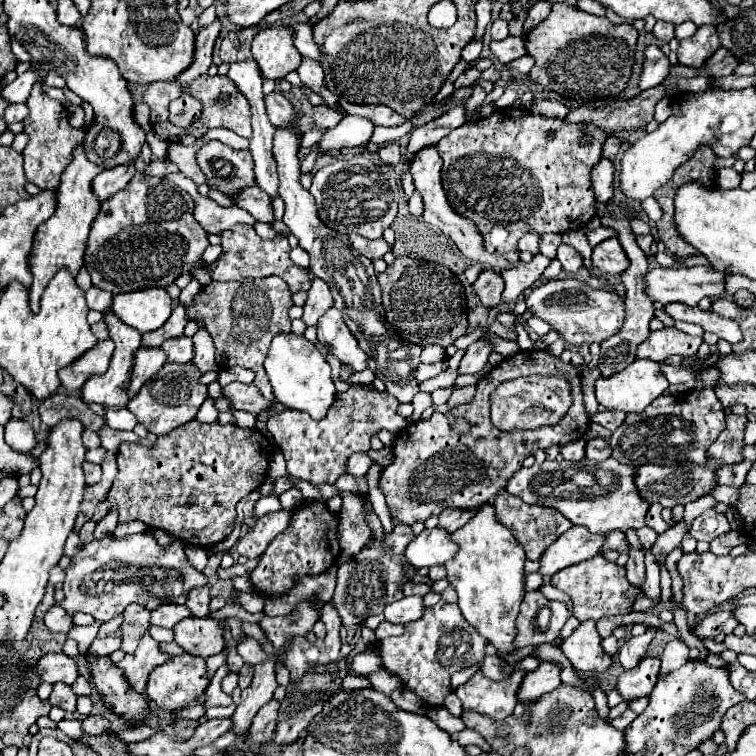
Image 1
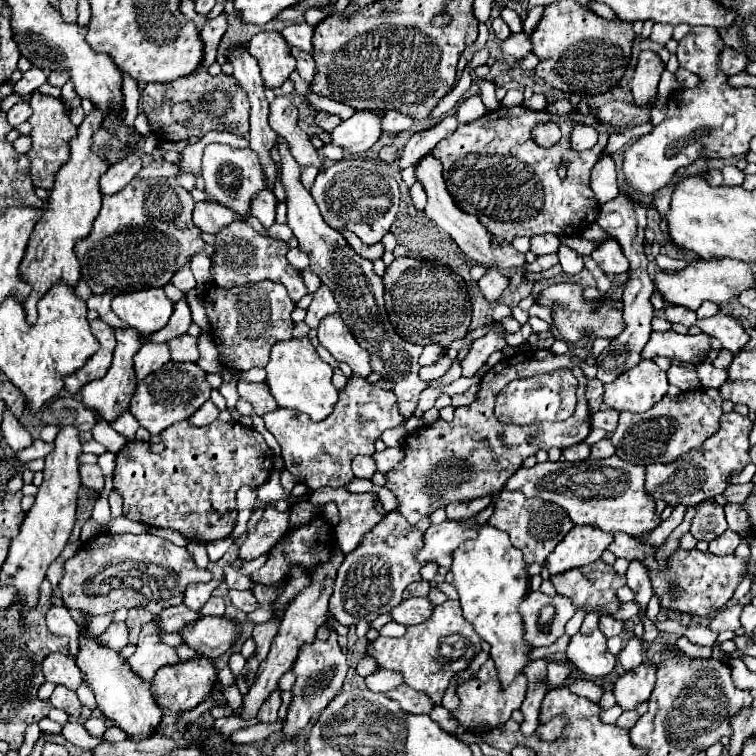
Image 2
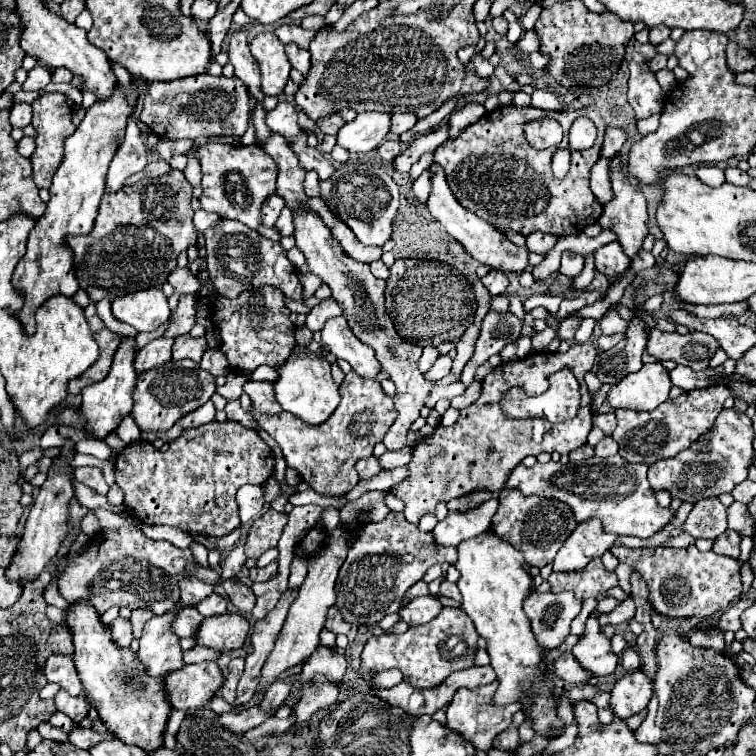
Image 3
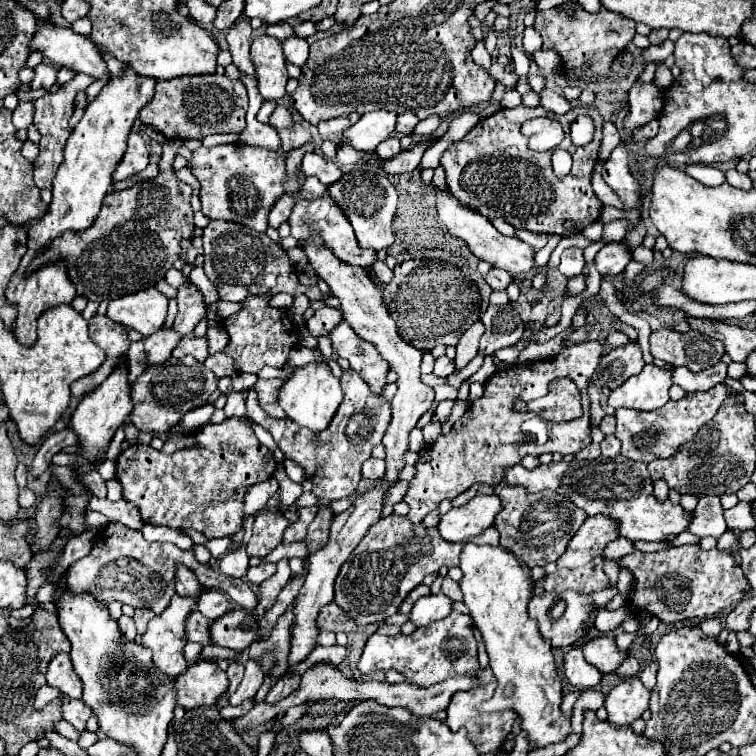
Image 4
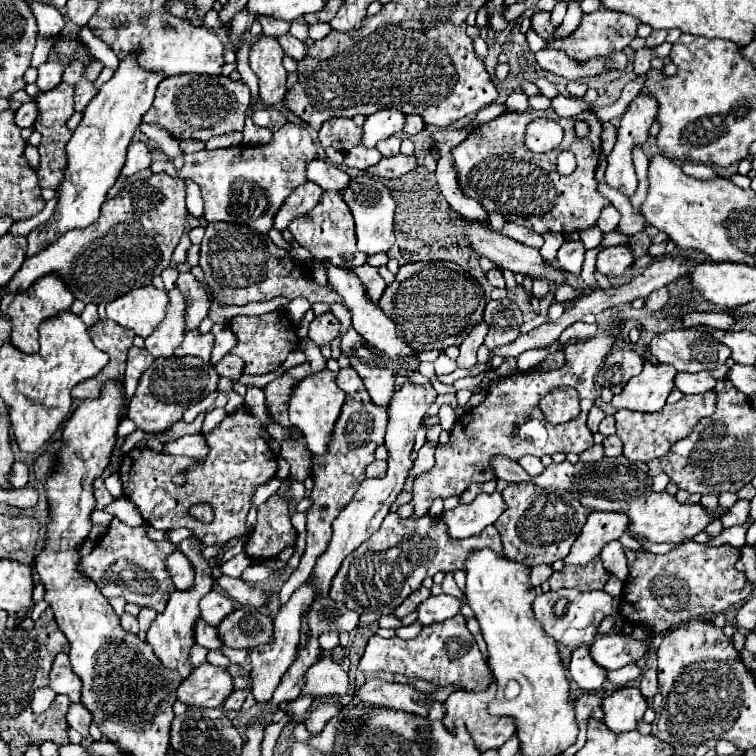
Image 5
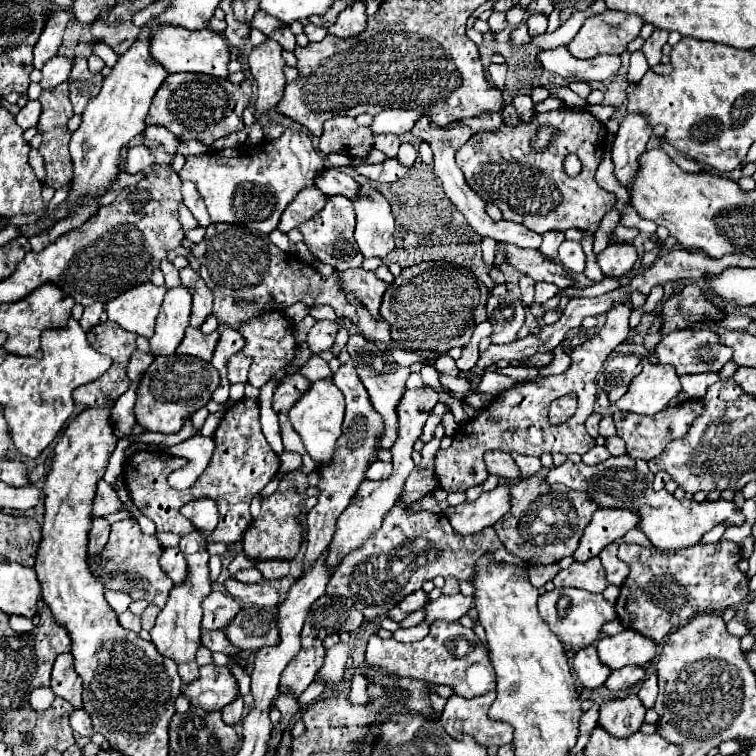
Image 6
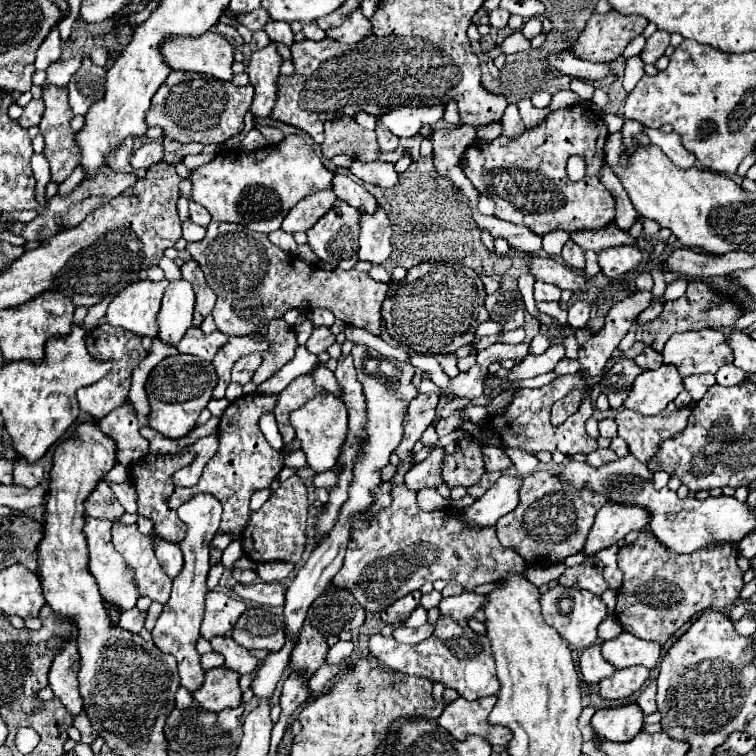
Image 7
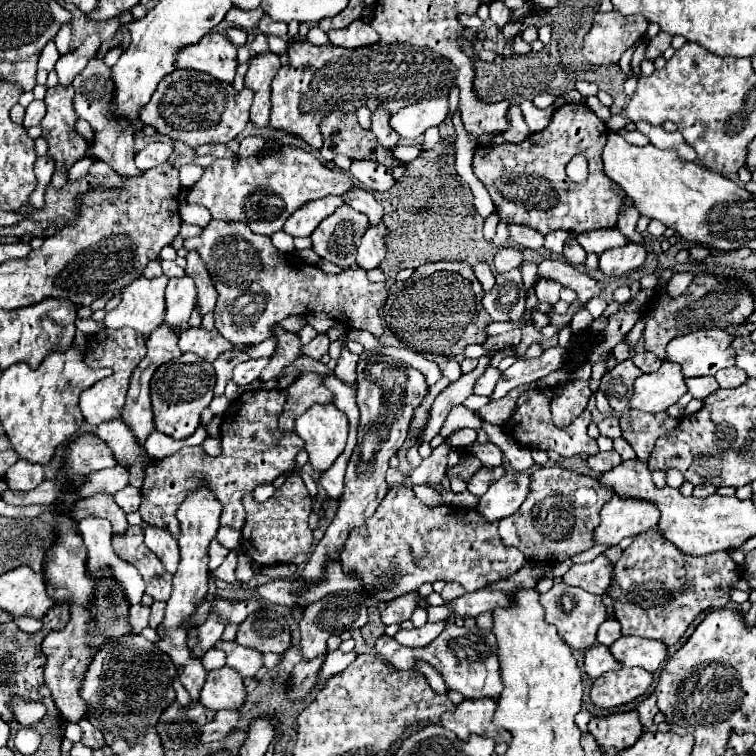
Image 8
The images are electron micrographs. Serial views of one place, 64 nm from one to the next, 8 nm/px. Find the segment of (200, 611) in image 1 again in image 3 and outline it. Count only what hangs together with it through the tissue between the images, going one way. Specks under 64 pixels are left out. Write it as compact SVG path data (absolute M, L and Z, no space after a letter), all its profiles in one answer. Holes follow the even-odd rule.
M184 578L180 582L180 586L182 586L180 600L186 606L198 606L198 602L208 598L216 588L216 584L206 584L206 582L200 582L196 578Z

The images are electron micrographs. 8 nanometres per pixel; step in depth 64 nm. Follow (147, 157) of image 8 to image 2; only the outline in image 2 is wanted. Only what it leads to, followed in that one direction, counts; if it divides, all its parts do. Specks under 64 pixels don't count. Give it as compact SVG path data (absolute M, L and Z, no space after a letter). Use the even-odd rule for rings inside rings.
M124 76L124 86L122 86L122 92L124 92L124 102L126 102L126 124L132 126L134 124L134 118L138 114L138 100L140 100L140 92L138 92L138 84L134 78L130 76ZM136 154L126 156L122 162L116 162L108 168L106 174L100 176L100 192L102 194L116 194L120 192L138 172L140 172L140 158Z

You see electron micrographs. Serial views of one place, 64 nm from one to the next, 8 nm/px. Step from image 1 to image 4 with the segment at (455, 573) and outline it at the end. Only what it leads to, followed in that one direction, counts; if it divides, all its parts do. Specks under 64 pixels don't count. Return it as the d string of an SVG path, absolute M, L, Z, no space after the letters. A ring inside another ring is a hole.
M466 542L460 552L460 570L464 572L460 580L464 604L484 638L490 668L498 680L494 696L480 708L484 712L514 710L522 718L522 728L528 732L530 742L536 746L562 742L572 730L570 720L560 712L562 680L556 674L550 642L538 634L536 622L526 612L532 598L530 568L522 566L502 546L476 546L474 542Z

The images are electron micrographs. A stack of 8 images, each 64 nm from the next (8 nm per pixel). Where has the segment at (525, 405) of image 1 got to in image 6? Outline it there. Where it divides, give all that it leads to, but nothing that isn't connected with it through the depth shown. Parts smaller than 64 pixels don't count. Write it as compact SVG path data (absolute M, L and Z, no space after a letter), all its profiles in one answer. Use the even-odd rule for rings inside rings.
M566 394L550 404L550 422L562 424L576 412L576 394Z

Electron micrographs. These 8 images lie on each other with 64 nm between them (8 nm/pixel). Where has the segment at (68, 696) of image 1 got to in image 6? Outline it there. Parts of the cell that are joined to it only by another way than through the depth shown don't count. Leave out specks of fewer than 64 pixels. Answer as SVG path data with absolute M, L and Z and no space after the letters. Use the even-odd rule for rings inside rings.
M80 708L80 710L72 710L72 714L70 714L70 726L72 726L72 730L74 732L78 732L80 736L92 736L92 722L90 722L90 716L86 714L86 710L84 708Z

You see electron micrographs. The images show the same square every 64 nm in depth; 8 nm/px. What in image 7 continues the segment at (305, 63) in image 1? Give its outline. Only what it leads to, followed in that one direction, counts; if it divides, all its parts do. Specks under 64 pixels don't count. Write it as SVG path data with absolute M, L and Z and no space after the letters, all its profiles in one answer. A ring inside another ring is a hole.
M268 22L266 30L264 30L272 42L276 44L284 44L284 46L292 46L294 44L294 34L290 30L290 24L286 22Z

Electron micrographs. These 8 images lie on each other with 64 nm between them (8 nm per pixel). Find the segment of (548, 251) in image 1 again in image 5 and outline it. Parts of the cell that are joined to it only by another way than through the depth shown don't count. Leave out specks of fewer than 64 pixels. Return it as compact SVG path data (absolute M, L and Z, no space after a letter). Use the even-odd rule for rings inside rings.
M512 222L506 224L502 234L510 236L510 238L514 238L514 240L526 244L526 246L532 246L532 248L542 248L542 244L544 244L544 238L540 234L534 234L534 232L526 230L526 228L518 226L518 224L512 224Z

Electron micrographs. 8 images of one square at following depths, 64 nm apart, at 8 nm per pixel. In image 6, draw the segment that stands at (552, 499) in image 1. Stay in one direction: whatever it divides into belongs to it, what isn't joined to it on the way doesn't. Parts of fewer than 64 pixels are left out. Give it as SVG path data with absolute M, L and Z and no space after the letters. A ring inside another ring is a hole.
M492 450L492 452L486 454L484 460L486 460L486 466L488 466L488 472L494 474L494 476L500 476L504 480L518 480L518 478L522 478L520 468L516 466L516 462L512 460L510 454ZM630 456L608 458L596 466L588 466L584 462L572 464L566 460L562 466L550 468L546 474L546 484L564 484L572 490L582 490L590 496L594 504L600 508L626 508L634 510L640 516L638 530L642 530L650 542L662 550L678 550L684 546L694 546L700 542L702 534L712 530L720 522L728 522L730 526L744 524L744 514L736 512L734 502L716 500L716 502L696 502L696 500L676 500L670 492L652 490L652 472L646 462L634 460Z

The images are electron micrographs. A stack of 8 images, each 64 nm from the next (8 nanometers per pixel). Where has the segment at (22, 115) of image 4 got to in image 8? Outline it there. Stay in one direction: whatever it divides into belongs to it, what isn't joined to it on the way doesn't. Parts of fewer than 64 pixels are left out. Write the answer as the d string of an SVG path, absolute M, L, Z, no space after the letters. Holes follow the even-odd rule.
M34 100L30 102L30 106L26 108L26 116L24 116L24 122L22 126L24 128L30 128L30 126L38 126L44 118L44 112L46 112L46 106L42 100Z

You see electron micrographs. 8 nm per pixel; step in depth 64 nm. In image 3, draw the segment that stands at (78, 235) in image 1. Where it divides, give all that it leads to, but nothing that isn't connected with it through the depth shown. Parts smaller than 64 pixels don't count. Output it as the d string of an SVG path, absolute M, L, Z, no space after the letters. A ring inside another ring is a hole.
M120 88L114 90L106 102L96 102L76 128L76 132L64 144L64 162L54 174L50 186L50 202L42 218L36 220L36 226L28 238L28 250L18 262L12 284L18 290L24 290L26 302L18 314L18 320L24 324L26 332L32 334L36 328L34 314L38 306L50 298L50 294L66 294L74 296L78 290L78 280L74 278L74 256L70 254L70 246L66 246L68 236L90 234L94 226L94 218L98 214L100 198L106 190L106 172L116 154L116 148L122 142L122 134L126 130L126 120L132 114L132 106L126 102Z

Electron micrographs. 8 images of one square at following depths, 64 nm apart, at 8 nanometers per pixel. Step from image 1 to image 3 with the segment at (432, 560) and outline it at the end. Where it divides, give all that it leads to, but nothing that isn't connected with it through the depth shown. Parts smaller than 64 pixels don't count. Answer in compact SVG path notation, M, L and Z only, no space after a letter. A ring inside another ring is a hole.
M492 498L470 512L448 514L446 520L438 522L436 528L432 530L434 542L438 546L458 546L464 540L476 538L478 534L490 528L490 520L496 508L498 508L498 500Z

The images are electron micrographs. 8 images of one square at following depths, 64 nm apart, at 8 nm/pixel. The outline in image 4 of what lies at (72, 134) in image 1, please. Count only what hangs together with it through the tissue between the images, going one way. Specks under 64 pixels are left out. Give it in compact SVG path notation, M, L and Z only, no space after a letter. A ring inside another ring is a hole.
M76 74L69 82L60 86L58 92L54 94L46 94L38 100L34 100L34 126L38 128L38 132L42 134L40 140L40 154L34 160L34 184L40 188L52 188L52 180L56 176L56 170L64 158L64 144L68 140L68 136L72 134L72 128L68 124L72 112L74 112L74 96L78 92L85 91L88 84L92 84L94 80L88 78L86 74Z

